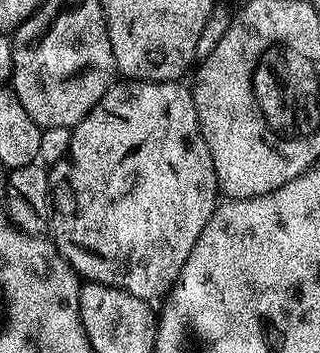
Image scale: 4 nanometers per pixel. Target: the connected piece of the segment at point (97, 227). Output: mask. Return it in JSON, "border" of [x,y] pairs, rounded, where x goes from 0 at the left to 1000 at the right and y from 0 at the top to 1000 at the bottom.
{"border":[[[381,227],[375,235],[344,241],[341,255],[297,292],[297,303],[253,346],[225,357],[228,391],[216,419],[209,470],[216,467],[216,524],[228,533],[228,558],[241,567],[241,592],[191,592],[159,615],[159,680],[178,697],[191,731],[228,759],[244,788],[278,802],[341,807],[350,819],[378,819],[406,830],[438,853],[488,856],[488,841],[503,841],[531,827],[553,805],[572,745],[584,745],[584,722],[597,722],[597,700],[634,666],[634,643],[659,620],[684,578],[684,538],[672,473],[659,462],[659,428],[647,428],[647,405],[628,380],[622,337],[609,314],[603,269],[588,238],[550,229],[409,229]]]}

